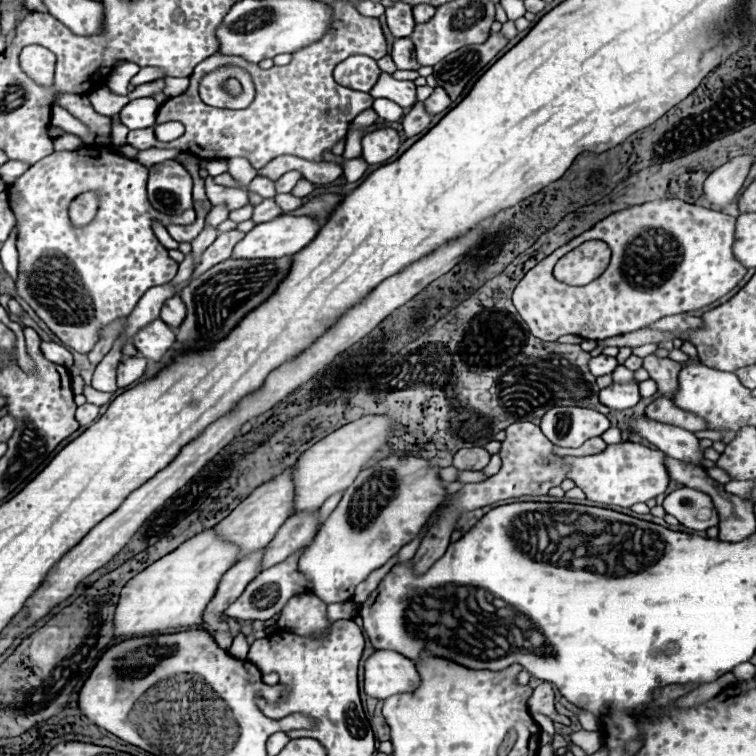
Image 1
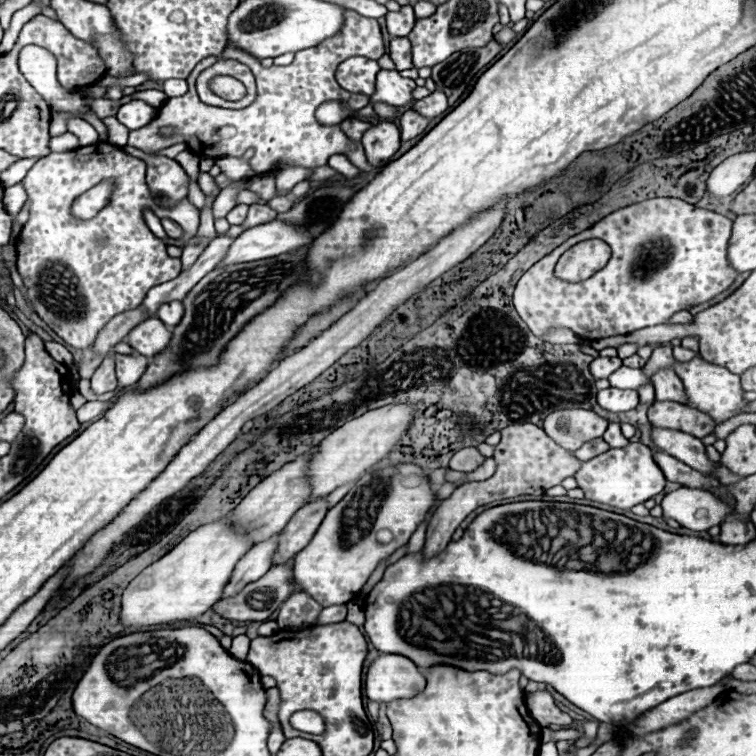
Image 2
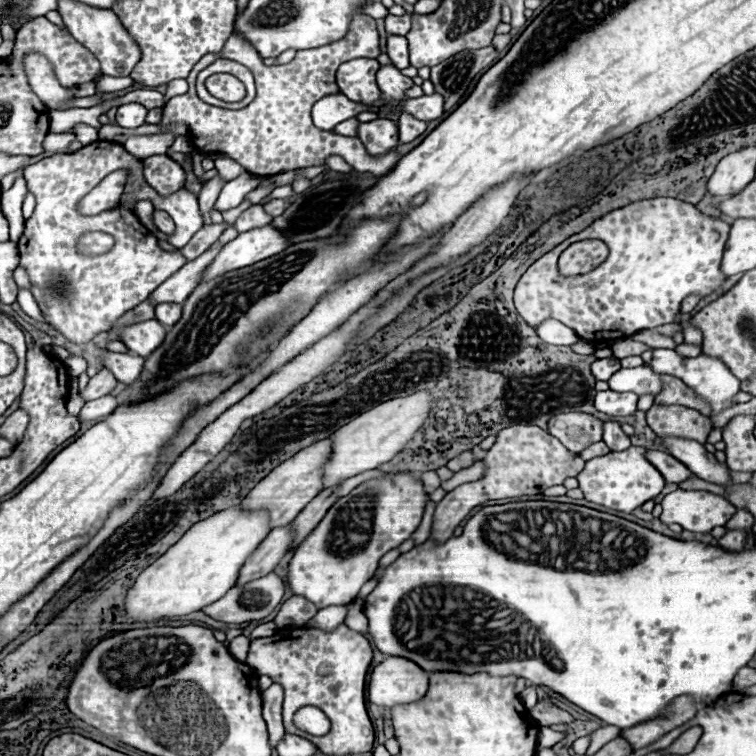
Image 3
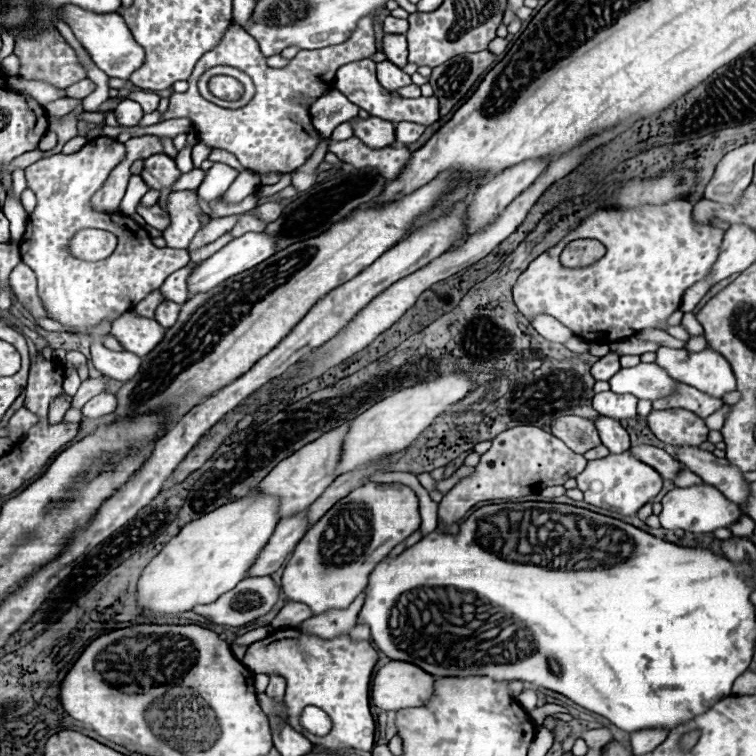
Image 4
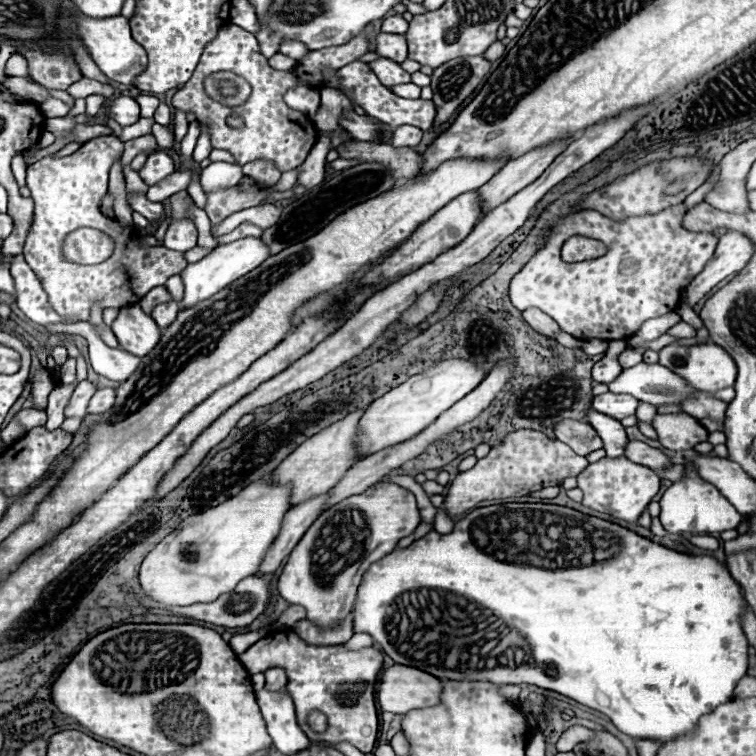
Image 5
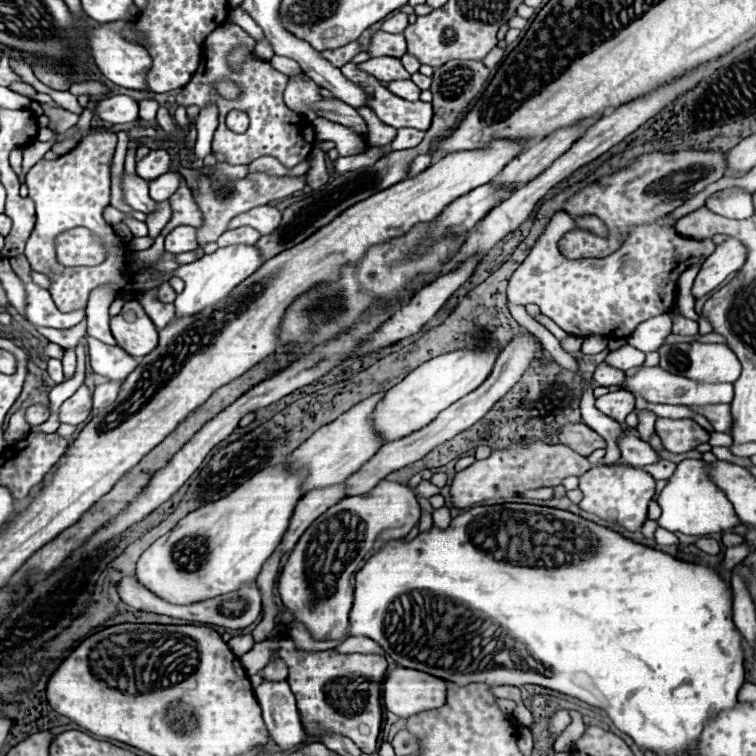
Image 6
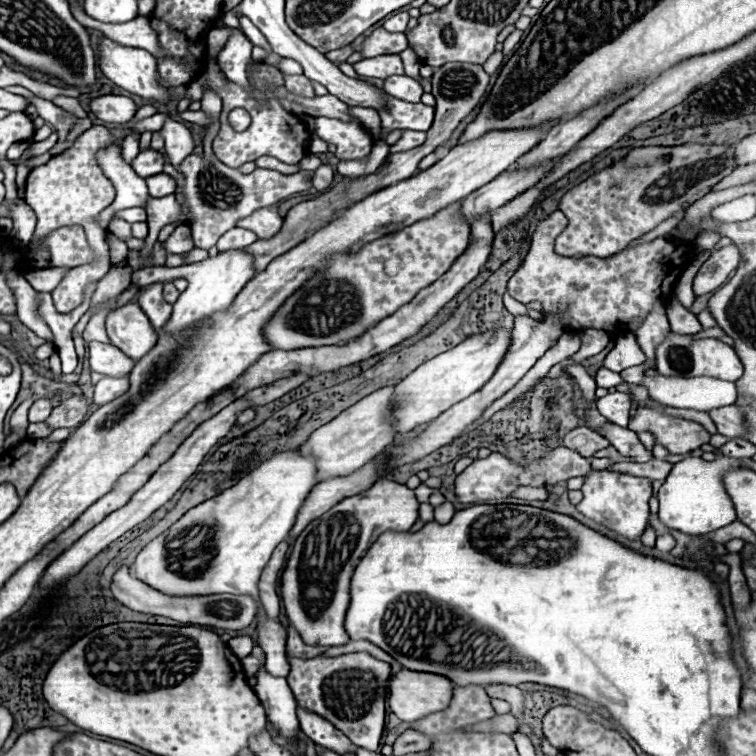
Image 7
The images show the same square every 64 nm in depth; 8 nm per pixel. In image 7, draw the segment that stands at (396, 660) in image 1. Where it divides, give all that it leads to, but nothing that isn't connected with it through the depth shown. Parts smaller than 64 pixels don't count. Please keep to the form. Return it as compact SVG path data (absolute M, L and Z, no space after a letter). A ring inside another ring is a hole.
M400 670L390 680L390 710L404 722L416 722L426 714L442 712L450 704L454 684L440 674Z

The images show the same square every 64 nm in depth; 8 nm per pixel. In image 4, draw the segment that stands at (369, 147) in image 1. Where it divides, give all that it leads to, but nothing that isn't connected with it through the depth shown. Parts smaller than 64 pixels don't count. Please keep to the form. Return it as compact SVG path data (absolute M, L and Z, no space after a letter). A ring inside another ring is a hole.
M358 118L348 120L352 124L354 136L360 138L370 148L384 148L394 144L394 126L390 122L382 122L380 118Z

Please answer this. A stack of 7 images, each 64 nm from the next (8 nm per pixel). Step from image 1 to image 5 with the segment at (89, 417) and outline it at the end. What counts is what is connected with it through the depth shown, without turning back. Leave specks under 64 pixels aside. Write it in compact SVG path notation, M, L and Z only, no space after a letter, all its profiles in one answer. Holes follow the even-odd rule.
M98 388L90 400L88 412L90 414L104 414L106 410L110 410L114 406L114 398L116 398L114 388Z

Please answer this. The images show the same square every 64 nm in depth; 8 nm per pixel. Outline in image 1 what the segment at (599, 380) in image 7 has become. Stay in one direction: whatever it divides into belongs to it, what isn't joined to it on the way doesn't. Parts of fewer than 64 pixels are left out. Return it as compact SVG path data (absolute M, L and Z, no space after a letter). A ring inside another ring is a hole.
M602 354L590 360L590 372L592 372L594 376L612 374L616 366L618 366L618 360L616 360L616 358L610 358L610 356L602 356Z

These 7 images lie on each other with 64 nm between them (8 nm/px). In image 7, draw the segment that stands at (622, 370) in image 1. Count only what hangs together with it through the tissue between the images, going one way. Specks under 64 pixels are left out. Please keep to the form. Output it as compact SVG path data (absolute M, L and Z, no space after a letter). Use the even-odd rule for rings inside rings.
M644 376L642 386L648 388L650 398L664 406L710 412L716 408L736 404L738 390L734 382L716 378L666 378Z

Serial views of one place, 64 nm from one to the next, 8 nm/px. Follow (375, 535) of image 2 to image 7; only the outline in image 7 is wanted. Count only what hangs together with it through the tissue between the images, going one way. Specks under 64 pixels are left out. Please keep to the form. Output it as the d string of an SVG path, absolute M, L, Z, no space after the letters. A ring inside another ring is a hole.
M380 478L364 496L350 496L332 506L326 514L322 514L318 520L310 522L306 530L296 538L292 546L292 554L288 558L288 564L282 574L282 602L286 616L290 620L290 626L298 630L302 640L310 646L342 646L350 642L350 636L344 630L344 616L350 602L350 576L360 562L360 558L370 548L374 534L396 530L396 532L408 532L412 524L418 520L418 500L414 498L414 490L406 488L404 484Z

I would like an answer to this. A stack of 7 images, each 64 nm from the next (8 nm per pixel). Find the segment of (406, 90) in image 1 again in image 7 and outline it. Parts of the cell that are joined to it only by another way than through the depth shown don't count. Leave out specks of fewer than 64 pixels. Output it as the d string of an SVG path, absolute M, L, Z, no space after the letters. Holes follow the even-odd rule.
M382 54L378 58L366 58L354 64L354 70L366 78L388 78L394 74L404 74L400 54Z

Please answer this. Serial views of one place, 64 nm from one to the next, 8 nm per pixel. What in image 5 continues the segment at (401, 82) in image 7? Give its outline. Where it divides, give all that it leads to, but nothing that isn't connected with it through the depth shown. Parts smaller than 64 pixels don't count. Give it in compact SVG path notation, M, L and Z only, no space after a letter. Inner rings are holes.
M412 82L392 86L392 92L394 92L394 94L400 94L402 98L418 98L418 96L420 96L420 88L418 88L416 84L412 84Z

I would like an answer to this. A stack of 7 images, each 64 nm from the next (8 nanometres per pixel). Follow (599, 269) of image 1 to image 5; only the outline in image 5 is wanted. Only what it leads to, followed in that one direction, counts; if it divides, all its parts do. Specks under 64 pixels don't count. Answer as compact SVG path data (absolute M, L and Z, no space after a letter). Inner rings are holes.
M572 236L564 242L562 246L562 258L566 262L582 262L582 260L592 260L600 258L608 252L608 246L600 240L586 238L586 236Z

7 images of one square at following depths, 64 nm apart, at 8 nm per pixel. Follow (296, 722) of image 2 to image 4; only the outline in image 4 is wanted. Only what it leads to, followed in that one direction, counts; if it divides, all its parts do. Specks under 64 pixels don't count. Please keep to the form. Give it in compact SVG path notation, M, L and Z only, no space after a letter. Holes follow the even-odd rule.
M306 708L302 712L302 726L316 736L324 736L330 732L330 718L320 708Z

